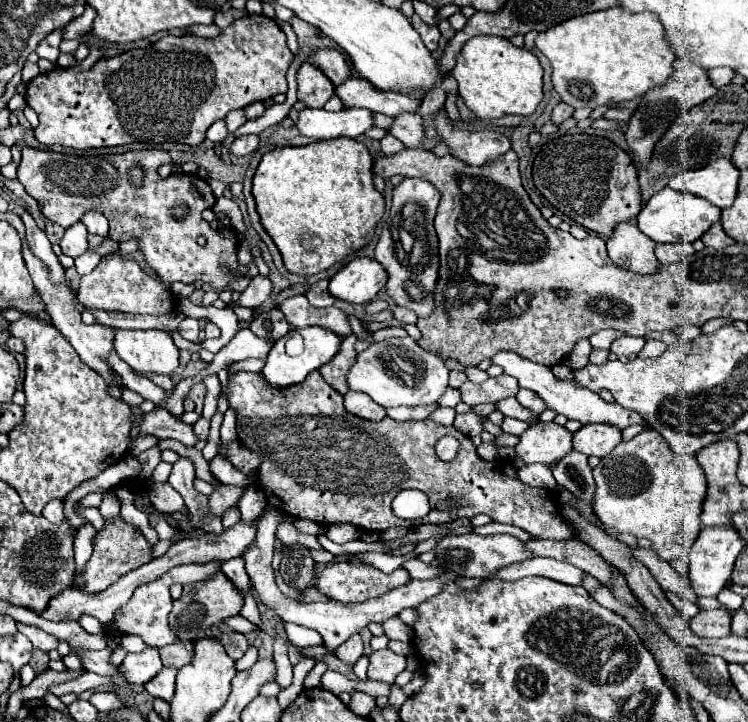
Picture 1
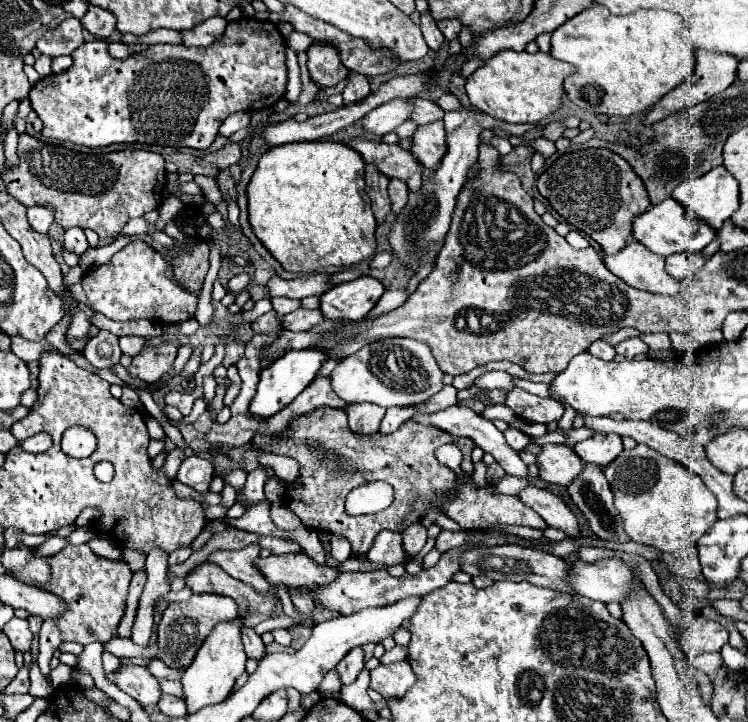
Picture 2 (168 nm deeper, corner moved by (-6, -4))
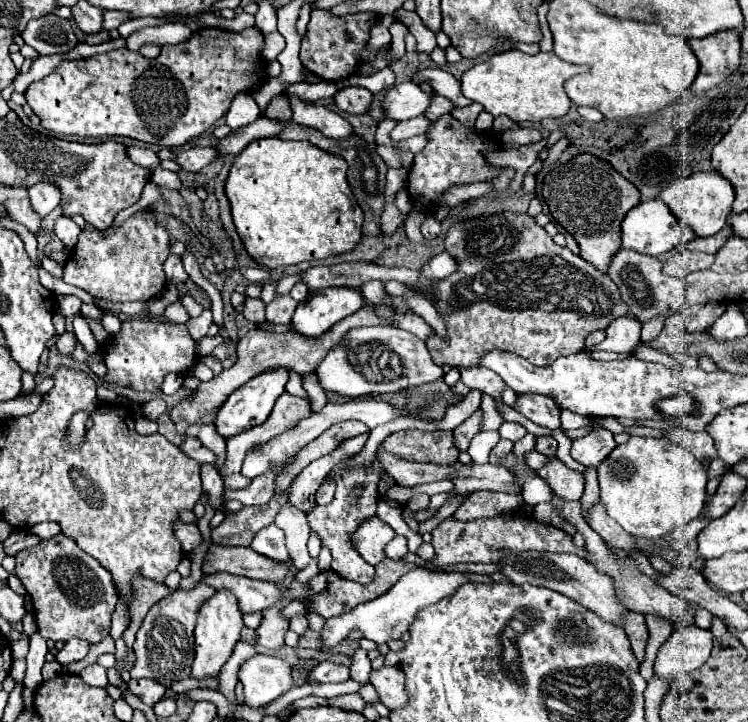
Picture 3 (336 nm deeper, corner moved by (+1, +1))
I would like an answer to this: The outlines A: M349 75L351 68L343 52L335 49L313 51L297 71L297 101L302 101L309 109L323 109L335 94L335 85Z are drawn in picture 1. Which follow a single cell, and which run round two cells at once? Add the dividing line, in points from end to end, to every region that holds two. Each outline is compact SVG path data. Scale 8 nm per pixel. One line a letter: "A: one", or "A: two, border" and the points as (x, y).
A: two, border (307, 62), (315, 66), (334, 85)

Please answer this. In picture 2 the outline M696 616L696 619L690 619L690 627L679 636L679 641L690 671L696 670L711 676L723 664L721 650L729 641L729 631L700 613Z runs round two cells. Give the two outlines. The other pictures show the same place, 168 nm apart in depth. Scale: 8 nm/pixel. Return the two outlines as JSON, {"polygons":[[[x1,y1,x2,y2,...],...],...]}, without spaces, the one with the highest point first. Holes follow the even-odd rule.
{"polygons":[[[700,613,696,616,696,619,690,619,690,627,679,636,688,661,702,654,721,652,722,646,729,641,729,631,720,623,710,621]],[[716,652,716,654,702,654,688,662,690,671,704,672,709,676,717,672,721,664,723,664,721,652]]]}

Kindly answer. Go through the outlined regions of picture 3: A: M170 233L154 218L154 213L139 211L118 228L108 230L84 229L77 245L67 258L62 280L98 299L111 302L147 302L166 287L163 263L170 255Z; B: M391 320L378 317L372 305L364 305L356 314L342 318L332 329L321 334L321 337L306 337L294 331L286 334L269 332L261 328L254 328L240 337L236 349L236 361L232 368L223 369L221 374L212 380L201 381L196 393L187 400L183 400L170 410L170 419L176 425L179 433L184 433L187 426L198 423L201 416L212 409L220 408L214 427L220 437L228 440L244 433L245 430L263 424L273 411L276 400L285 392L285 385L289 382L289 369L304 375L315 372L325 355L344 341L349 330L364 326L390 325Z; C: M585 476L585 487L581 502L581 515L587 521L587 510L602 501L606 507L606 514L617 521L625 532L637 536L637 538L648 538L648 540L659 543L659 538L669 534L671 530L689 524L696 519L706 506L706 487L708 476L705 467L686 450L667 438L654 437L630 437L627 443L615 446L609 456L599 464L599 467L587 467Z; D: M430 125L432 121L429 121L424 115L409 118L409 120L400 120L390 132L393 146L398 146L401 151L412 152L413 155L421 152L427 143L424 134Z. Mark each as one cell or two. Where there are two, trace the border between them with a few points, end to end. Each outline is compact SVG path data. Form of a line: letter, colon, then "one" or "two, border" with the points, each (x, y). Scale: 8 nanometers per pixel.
A: one
B: two, border (288, 369), (280, 366), (256, 373), (235, 389), (220, 407)
C: two, border (597, 467), (598, 484), (600, 500)
D: two, border (423, 135), (416, 134), (406, 137), (398, 146)

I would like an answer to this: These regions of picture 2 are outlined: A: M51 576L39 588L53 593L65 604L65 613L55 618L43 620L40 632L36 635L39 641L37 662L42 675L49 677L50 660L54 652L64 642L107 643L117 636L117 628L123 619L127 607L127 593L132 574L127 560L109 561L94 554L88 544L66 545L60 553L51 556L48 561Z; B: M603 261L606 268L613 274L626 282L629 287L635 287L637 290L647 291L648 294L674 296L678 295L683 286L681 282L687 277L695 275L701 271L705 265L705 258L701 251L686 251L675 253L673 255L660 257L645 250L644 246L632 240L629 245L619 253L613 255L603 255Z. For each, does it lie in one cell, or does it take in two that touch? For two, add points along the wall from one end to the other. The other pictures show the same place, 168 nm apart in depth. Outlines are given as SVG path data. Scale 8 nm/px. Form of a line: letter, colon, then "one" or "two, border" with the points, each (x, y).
A: one
B: two, border (665, 258), (664, 268), (680, 282)

